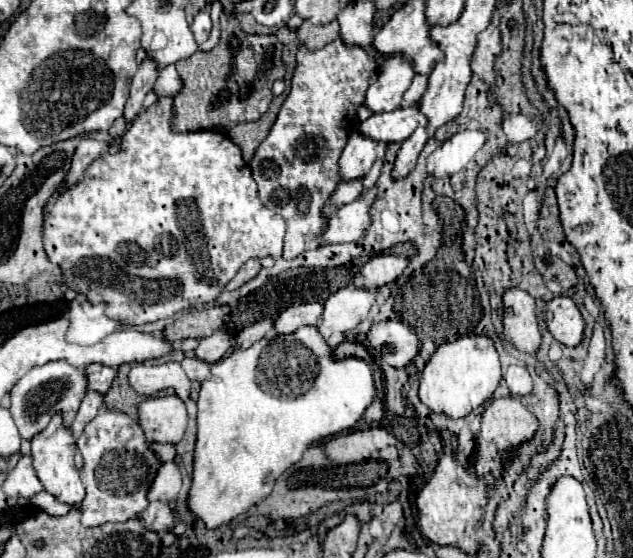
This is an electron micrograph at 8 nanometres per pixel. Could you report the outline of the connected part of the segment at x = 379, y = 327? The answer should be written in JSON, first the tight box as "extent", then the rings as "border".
{"extent":[366,320,418,368],"border":[[[386,320],[372,324],[366,334],[370,346],[380,352],[382,360],[394,368],[406,368],[418,354],[418,338],[398,320]]]}

